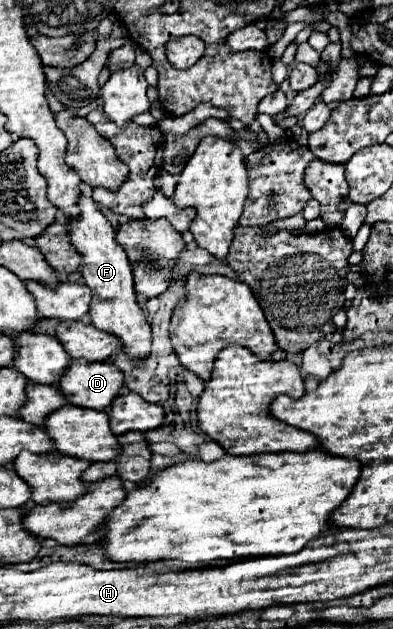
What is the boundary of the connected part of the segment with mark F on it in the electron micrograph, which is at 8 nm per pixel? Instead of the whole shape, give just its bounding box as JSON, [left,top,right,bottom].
[68,195,150,359]

